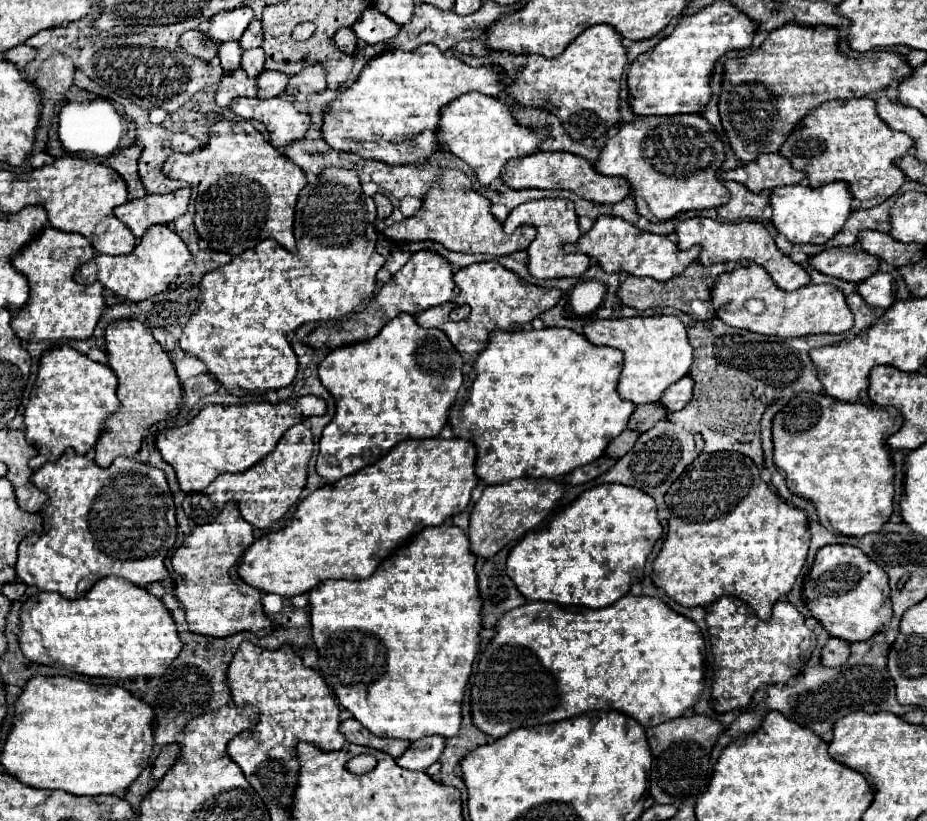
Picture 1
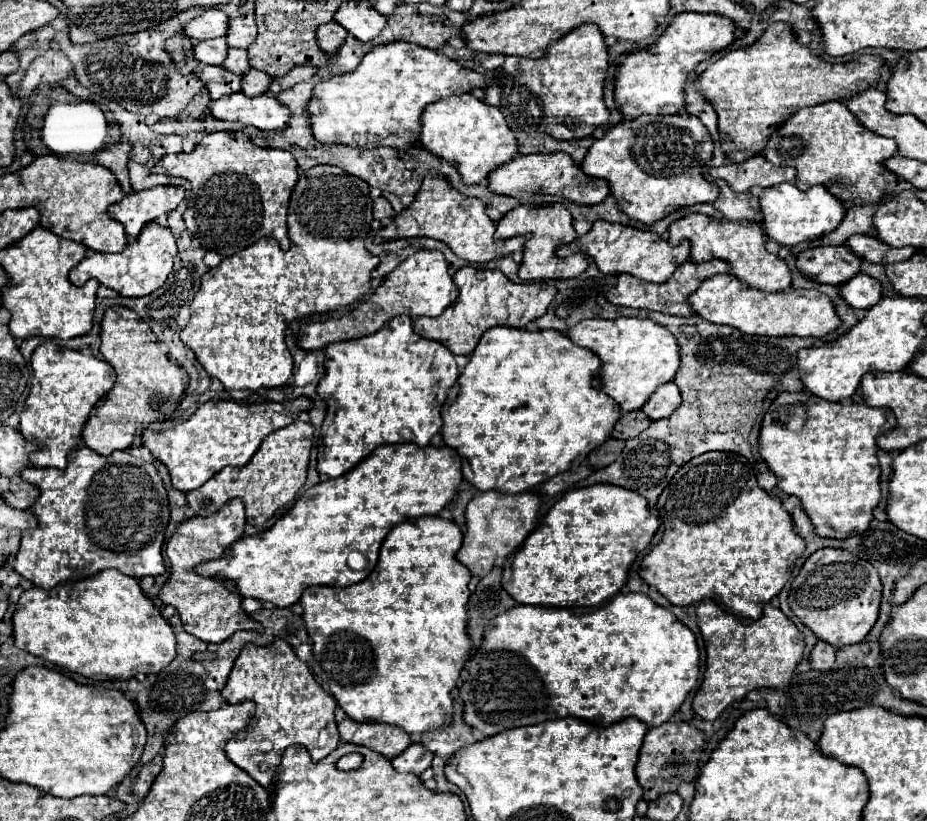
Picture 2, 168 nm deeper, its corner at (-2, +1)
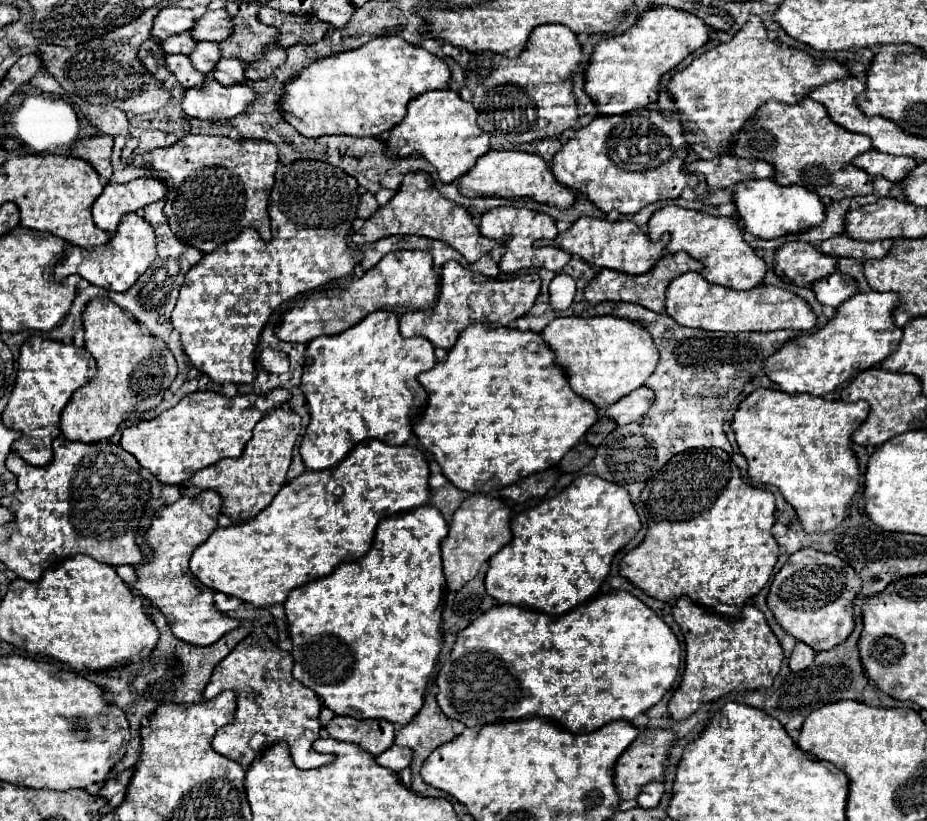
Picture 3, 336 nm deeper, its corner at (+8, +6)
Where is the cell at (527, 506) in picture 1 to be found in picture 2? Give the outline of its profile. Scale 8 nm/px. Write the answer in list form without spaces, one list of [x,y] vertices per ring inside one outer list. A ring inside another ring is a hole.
[[[478,491],[466,507],[466,535],[464,545],[456,553],[458,561],[470,569],[472,575],[484,577],[500,557],[514,553],[536,525],[538,511],[542,507],[542,495],[536,491],[526,493],[500,493]]]

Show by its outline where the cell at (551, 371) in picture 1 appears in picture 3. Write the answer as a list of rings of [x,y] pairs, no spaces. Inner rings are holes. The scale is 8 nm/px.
[[[468,324],[454,348],[448,350],[446,360],[418,378],[428,392],[428,404],[416,420],[414,434],[440,464],[442,474],[456,488],[470,494],[492,494],[520,478],[556,466],[598,420],[598,408],[572,392],[566,374],[554,362],[554,352],[536,332],[520,332],[498,324]]]

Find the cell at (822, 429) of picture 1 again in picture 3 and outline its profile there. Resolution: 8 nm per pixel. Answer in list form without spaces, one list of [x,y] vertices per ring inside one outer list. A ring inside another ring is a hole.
[[[760,388],[756,392],[752,392],[750,396],[746,396],[738,410],[734,412],[734,418],[732,418],[732,432],[736,434],[736,442],[738,442],[738,448],[742,452],[742,456],[746,458],[748,462],[748,476],[750,480],[754,482],[760,482],[760,484],[772,484],[776,486],[782,496],[786,498],[786,502],[796,510],[796,516],[800,518],[802,522],[802,528],[806,532],[828,532],[828,530],[834,530],[844,518],[846,518],[846,510],[848,510],[848,504],[852,500],[852,496],[856,494],[858,490],[858,484],[860,484],[860,472],[858,472],[858,460],[854,456],[854,452],[850,450],[850,436],[852,432],[866,420],[868,416],[868,410],[870,406],[864,402],[864,400],[858,400],[858,402],[852,402],[852,404],[846,404],[846,402],[828,402],[828,400],[822,400],[822,398],[816,398],[816,396],[810,396],[810,394],[786,394],[786,392],[780,392],[780,390],[772,390],[772,388]]]

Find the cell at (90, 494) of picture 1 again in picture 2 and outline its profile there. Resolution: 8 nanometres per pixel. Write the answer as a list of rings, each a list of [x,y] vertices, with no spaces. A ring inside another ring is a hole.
[[[80,445],[68,455],[66,469],[26,467],[22,477],[40,489],[40,497],[32,507],[32,513],[38,519],[38,527],[26,529],[22,533],[20,549],[10,559],[10,567],[24,579],[32,581],[36,587],[54,589],[56,585],[86,579],[104,569],[118,569],[120,573],[134,579],[156,577],[166,571],[162,545],[170,521],[170,505],[162,477],[152,463],[132,457],[128,451],[114,451],[112,455],[104,457],[86,445]]]

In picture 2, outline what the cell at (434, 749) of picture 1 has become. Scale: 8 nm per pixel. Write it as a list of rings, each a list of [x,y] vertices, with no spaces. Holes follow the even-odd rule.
[[[412,743],[404,753],[400,753],[396,759],[392,759],[392,767],[398,773],[414,773],[420,775],[430,767],[434,759],[434,753],[430,753],[424,745]]]

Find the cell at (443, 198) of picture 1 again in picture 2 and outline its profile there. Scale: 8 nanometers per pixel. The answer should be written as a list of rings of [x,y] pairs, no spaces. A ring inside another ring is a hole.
[[[428,175],[414,197],[414,203],[402,213],[398,213],[386,227],[382,227],[380,237],[386,241],[406,237],[432,237],[446,243],[460,259],[474,263],[486,263],[498,257],[512,255],[514,251],[520,251],[528,241],[528,237],[522,235],[510,239],[496,239],[494,231],[496,225],[486,215],[486,205],[480,199],[462,195],[442,175]]]

